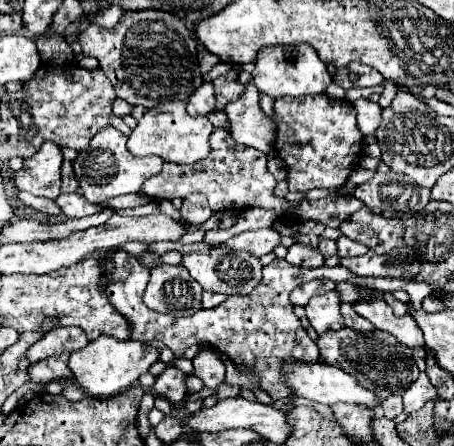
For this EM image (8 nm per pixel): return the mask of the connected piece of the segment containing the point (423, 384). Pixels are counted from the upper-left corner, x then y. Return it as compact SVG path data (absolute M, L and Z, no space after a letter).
M421 372L417 382L403 394L403 404L405 404L405 412L411 414L411 412L417 412L419 408L423 408L423 404L427 400L435 400L437 398L437 390L435 386L429 382L427 374Z

